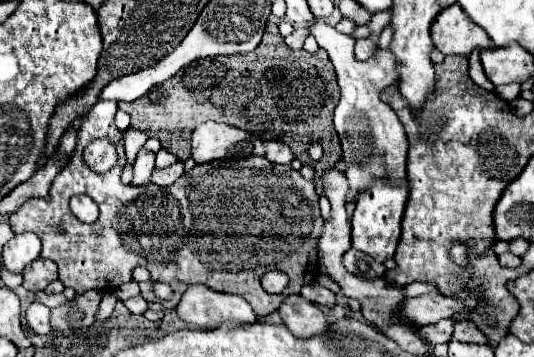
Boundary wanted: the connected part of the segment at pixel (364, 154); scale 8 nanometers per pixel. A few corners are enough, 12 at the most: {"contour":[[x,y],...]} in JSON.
{"contour":[[317,23],[341,89],[335,129],[347,201],[405,183],[407,135],[379,91],[397,57],[359,63],[353,37]]}

